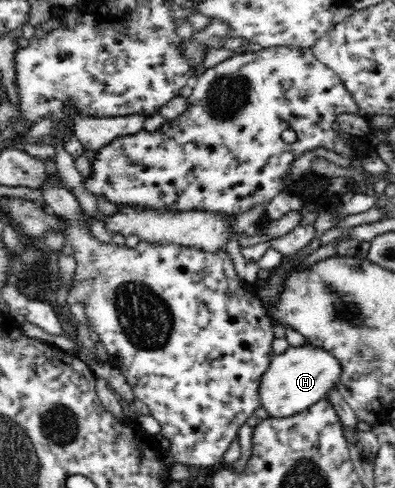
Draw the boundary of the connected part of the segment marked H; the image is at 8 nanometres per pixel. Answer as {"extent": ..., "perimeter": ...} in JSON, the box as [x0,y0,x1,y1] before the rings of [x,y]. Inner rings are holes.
{"extent":[258,342,342,418],"perimeter":[[[308,342],[303,346],[289,347],[282,354],[274,355],[268,370],[261,376],[258,389],[261,407],[273,418],[289,418],[306,410],[325,398],[332,387],[339,383],[342,367],[340,361],[324,349],[314,347]]]}

